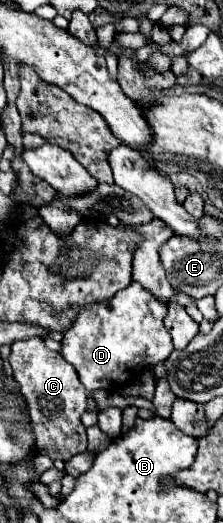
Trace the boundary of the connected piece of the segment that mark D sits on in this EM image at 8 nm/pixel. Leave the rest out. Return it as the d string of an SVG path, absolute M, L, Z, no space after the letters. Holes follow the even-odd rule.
M131 281L131 285L121 289L113 299L87 307L77 315L73 329L65 331L63 335L61 355L75 367L81 383L85 385L89 403L87 411L97 409L95 399L91 397L93 391L109 391L113 384L119 386L120 383L127 383L127 379L134 380L139 375L139 369L145 370L147 365L154 366L169 357L173 343L163 325L165 313L167 307L159 299ZM118 374L122 382L118 382Z

